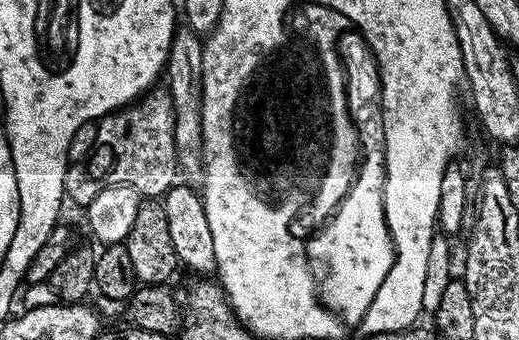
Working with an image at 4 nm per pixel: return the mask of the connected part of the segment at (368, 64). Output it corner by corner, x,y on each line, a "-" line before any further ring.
348,29
339,37
339,56
343,62
343,76
347,82
347,108
355,131
359,134
359,171
355,174
353,185
335,210
334,215
322,224
323,227
310,240
306,240
307,258
319,263
327,272
321,275
317,290
323,306
327,307
343,320
344,324
362,324
369,305
373,305
373,297
377,297
377,289
381,289
381,281
389,273
395,260
395,245
391,242
391,230
387,227
387,218
383,208
383,186
385,185
385,165
383,164
383,102
381,101
381,81
379,80
379,62
375,59
373,49
360,35
358,30

